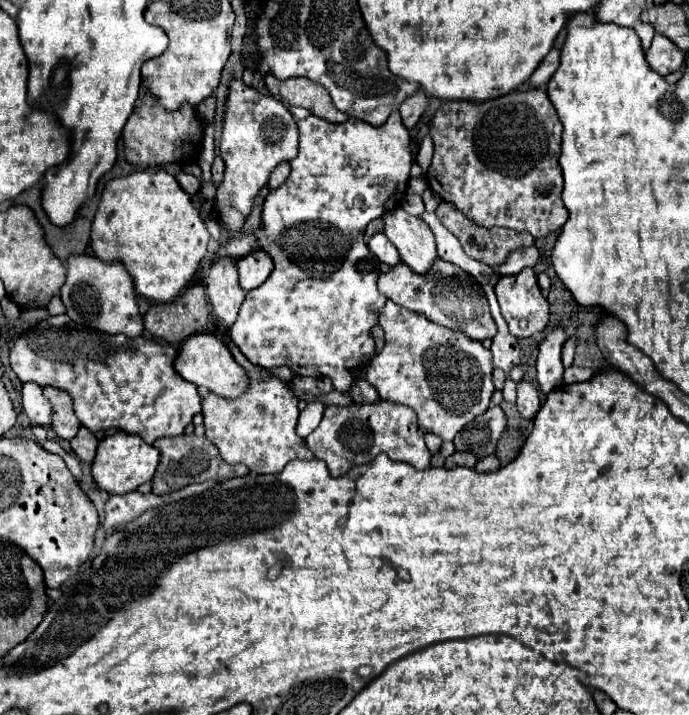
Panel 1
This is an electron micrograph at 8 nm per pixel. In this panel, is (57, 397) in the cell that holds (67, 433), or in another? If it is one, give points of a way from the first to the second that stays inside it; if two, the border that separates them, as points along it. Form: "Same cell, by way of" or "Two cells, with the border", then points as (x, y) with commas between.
Same cell, by way of (60, 429), (60, 417)

